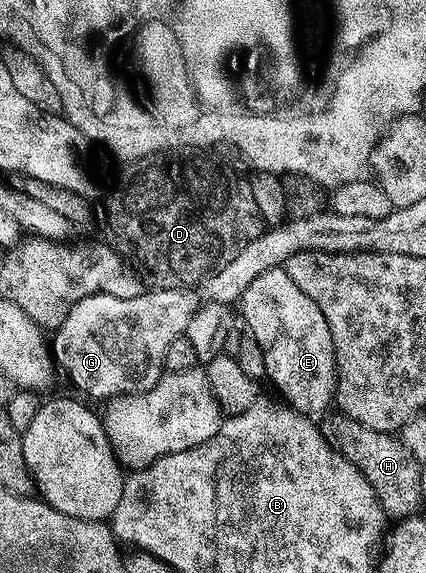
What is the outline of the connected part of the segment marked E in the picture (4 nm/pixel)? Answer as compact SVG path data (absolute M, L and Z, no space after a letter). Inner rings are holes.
M278 267L266 274L258 274L258 278L254 278L250 286L246 286L238 301L238 312L239 308L244 315L243 327L260 343L261 349L266 353L264 371L267 379L272 379L273 386L281 392L279 395L294 411L303 416L323 417L333 407L336 398L336 347L322 310L314 306L314 298L306 298L306 294L302 294L298 286L294 286L294 278L286 275L283 267Z

